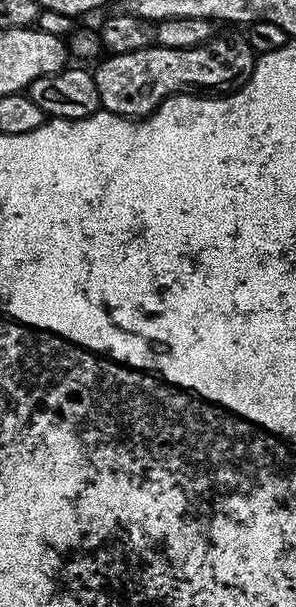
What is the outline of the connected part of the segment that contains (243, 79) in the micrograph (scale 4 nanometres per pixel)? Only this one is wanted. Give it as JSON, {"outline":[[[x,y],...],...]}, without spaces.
{"outline":[[[220,34],[213,36],[207,44],[196,46],[192,50],[165,50],[163,48],[149,48],[147,50],[139,50],[138,52],[122,52],[121,54],[108,54],[101,57],[94,66],[94,84],[98,84],[98,96],[100,97],[100,105],[103,109],[108,110],[111,114],[116,114],[119,118],[130,118],[139,120],[147,118],[164,103],[167,98],[172,98],[176,94],[195,94],[204,96],[223,96],[225,94],[234,94],[241,90],[250,80],[250,76],[256,67],[257,51],[252,51],[252,46],[244,38],[239,38],[236,34]]]}

